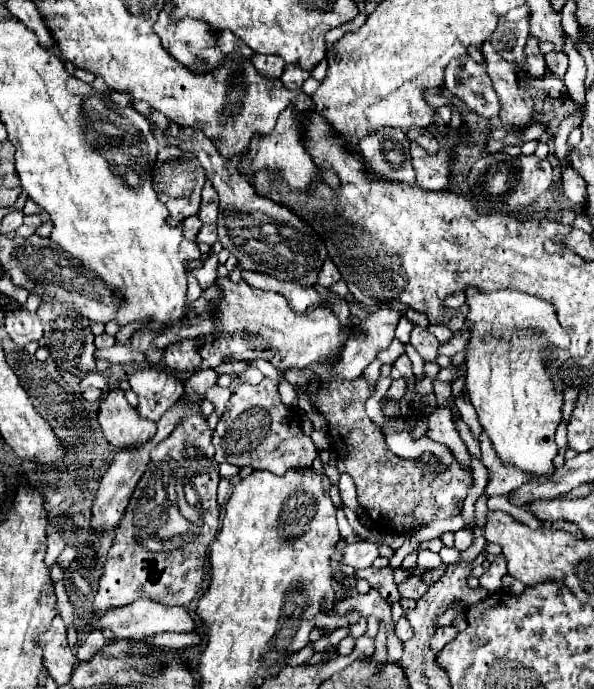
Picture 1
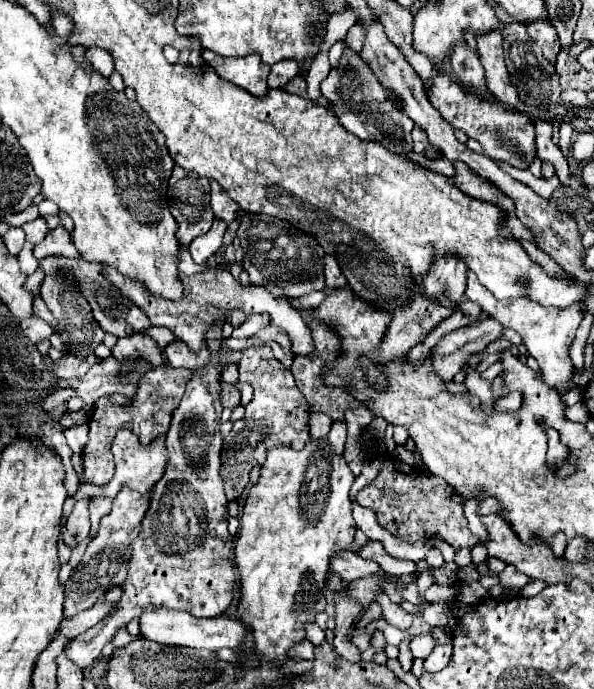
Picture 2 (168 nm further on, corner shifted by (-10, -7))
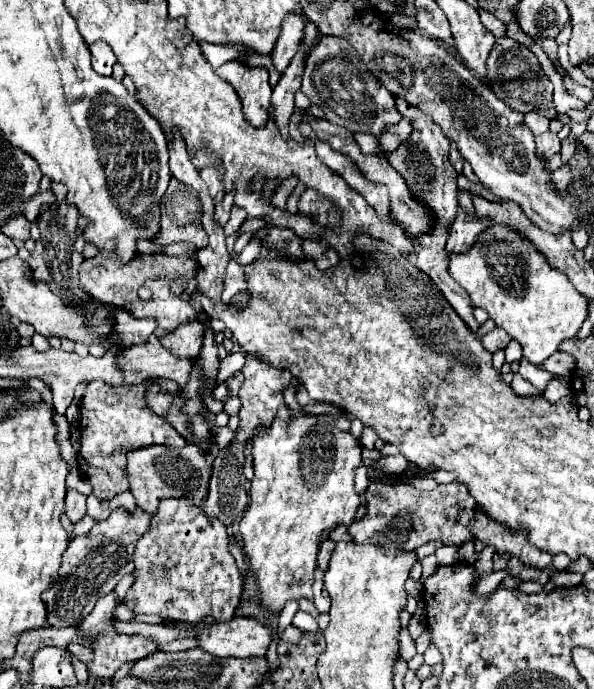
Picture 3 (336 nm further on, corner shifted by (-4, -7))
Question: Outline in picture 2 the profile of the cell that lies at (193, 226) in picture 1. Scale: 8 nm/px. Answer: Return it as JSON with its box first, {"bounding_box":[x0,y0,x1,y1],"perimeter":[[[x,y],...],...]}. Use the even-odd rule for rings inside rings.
{"bounding_box":[188,219,228,263],"perimeter":[[[214,219],[212,229],[210,229],[206,235],[196,237],[196,239],[190,243],[188,251],[192,253],[192,259],[194,259],[196,263],[204,263],[210,255],[214,255],[214,253],[222,247],[222,239],[224,239],[226,227],[228,227],[228,225],[226,225],[222,219]]]}

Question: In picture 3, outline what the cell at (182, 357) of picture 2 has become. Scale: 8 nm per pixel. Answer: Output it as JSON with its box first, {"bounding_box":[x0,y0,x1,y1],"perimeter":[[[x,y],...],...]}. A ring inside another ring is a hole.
{"bounding_box":[160,319,202,359],"perimeter":[[[194,319],[190,323],[180,325],[176,331],[172,331],[172,335],[164,335],[160,337],[160,343],[176,357],[188,357],[194,359],[202,347],[202,339],[200,339],[200,321]]]}

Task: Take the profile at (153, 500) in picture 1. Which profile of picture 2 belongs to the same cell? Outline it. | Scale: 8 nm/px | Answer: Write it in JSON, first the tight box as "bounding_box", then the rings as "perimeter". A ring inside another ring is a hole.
{"bounding_box":[64,315,234,669],"perimeter":[[[220,315],[218,323],[210,327],[210,335],[206,335],[206,339],[210,339],[210,361],[194,371],[186,385],[182,403],[174,411],[174,419],[166,435],[166,449],[170,457],[168,467],[164,477],[154,487],[150,509],[142,521],[142,531],[132,543],[132,559],[128,577],[124,581],[120,607],[110,617],[72,639],[64,649],[64,655],[80,669],[90,667],[100,657],[102,647],[114,637],[114,633],[148,609],[166,607],[186,611],[194,617],[218,617],[234,599],[234,539],[228,533],[228,501],[220,477],[222,437],[216,425],[222,413],[222,325]],[[186,417],[190,419],[188,427],[184,425]]]}

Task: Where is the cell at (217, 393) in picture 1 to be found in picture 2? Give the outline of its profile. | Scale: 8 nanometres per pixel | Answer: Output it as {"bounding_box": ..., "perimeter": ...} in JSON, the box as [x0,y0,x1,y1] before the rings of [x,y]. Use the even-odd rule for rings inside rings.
{"bounding_box":[220,383,240,409],"perimeter":[[[222,383],[222,393],[220,393],[220,399],[222,399],[222,405],[228,407],[228,409],[234,409],[240,405],[240,391],[236,385],[228,385],[228,383]]]}

